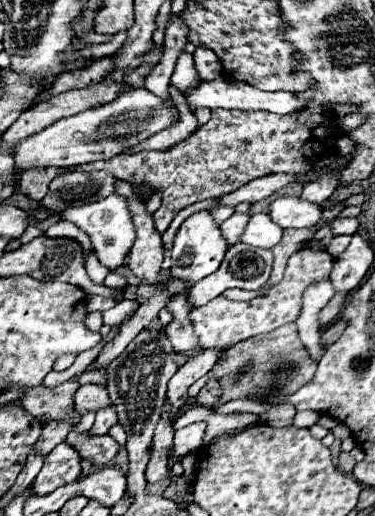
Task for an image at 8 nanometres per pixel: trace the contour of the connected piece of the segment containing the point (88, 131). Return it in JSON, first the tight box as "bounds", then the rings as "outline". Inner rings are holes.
{"bounds":[16,89,176,171],"outline":[[[134,89],[128,93],[122,93],[118,99],[114,99],[108,105],[86,109],[78,115],[60,119],[58,123],[50,125],[46,131],[40,131],[38,135],[30,135],[30,139],[24,139],[16,147],[16,165],[26,171],[32,167],[76,167],[90,161],[100,159],[112,159],[126,151],[128,143],[140,143],[148,139],[150,135],[174,125],[176,119],[150,95],[146,89]]]}

